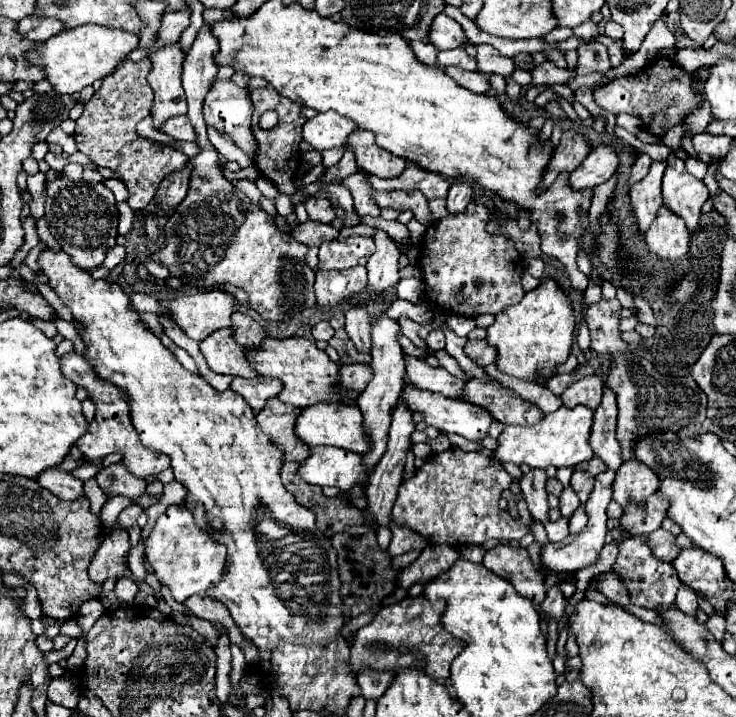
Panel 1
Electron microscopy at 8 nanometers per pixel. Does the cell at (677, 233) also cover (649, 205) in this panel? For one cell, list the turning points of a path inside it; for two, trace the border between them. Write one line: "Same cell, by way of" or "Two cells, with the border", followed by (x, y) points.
Two cells, with the border (645, 232), (648, 231), (650, 224), (655, 220), (655, 217), (659, 212), (659, 207), (662, 207), (663, 204)

